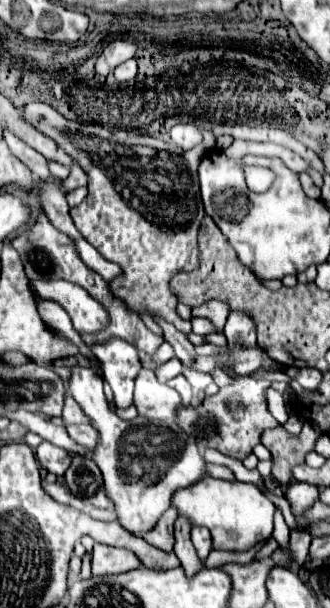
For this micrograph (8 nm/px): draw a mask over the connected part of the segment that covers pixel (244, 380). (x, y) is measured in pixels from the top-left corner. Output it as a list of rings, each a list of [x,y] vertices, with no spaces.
[[[224,370],[231,378],[234,379],[234,384],[220,390],[216,396],[210,396],[206,398],[198,408],[190,408],[190,410],[182,410],[178,408],[176,410],[176,424],[180,426],[180,430],[192,438],[198,438],[198,444],[200,448],[216,448],[218,452],[222,452],[224,456],[230,456],[230,458],[236,458],[236,460],[244,460],[252,448],[256,444],[260,444],[260,436],[266,428],[276,428],[280,426],[278,420],[268,412],[268,404],[266,404],[266,396],[264,396],[264,390],[270,386],[268,382],[258,382],[250,376],[238,376],[234,372],[228,372]]]

